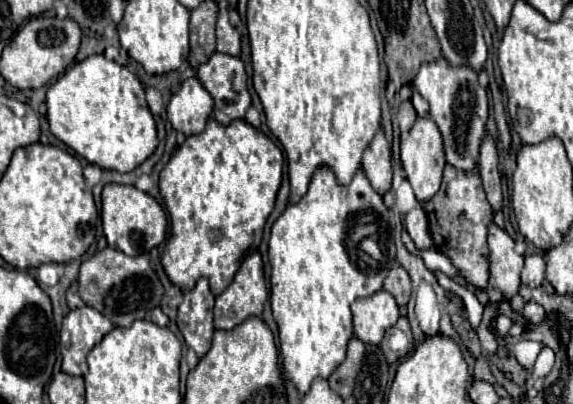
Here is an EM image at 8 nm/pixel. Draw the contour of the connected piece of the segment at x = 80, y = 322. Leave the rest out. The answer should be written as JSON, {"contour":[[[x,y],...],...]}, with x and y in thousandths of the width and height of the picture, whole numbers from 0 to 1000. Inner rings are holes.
{"contour":[[[145,757],[124,767],[105,819],[106,916],[127,931],[152,926],[152,876],[176,837],[197,817],[197,802],[166,762]]]}

